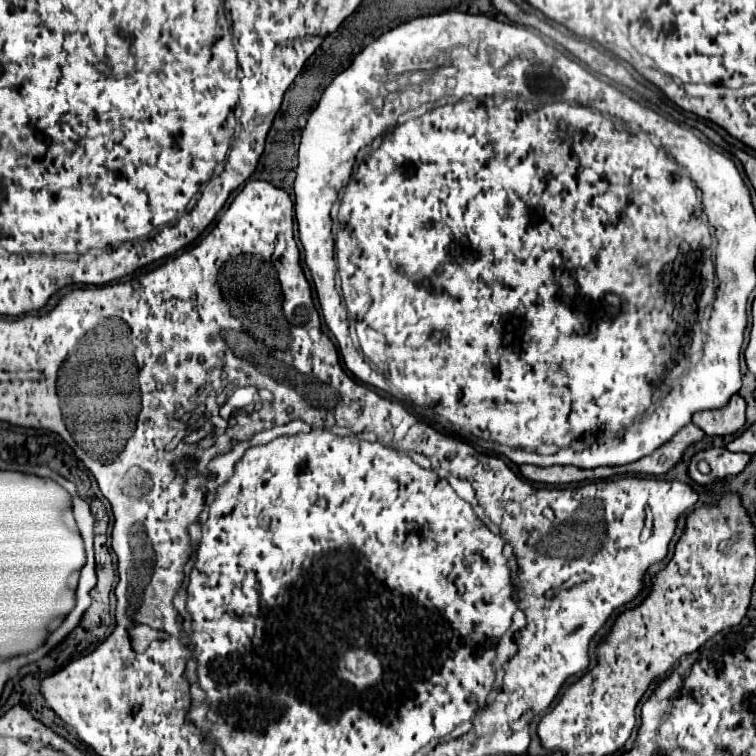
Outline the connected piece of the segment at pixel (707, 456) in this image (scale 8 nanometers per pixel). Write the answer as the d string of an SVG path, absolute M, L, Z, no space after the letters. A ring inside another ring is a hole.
M708 449L708 451L700 451L698 455L694 455L692 463L690 463L690 477L700 483L700 485L712 485L718 481L726 481L728 477L736 477L740 475L746 465L750 463L750 455L748 453L732 453L728 449ZM704 459L710 467L712 473L710 475L702 475L696 467L696 463Z

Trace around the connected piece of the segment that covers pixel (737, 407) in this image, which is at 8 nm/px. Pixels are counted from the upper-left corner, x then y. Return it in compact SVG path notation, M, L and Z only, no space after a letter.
M734 395L722 409L694 413L692 423L698 425L706 435L732 435L746 423L746 401Z

